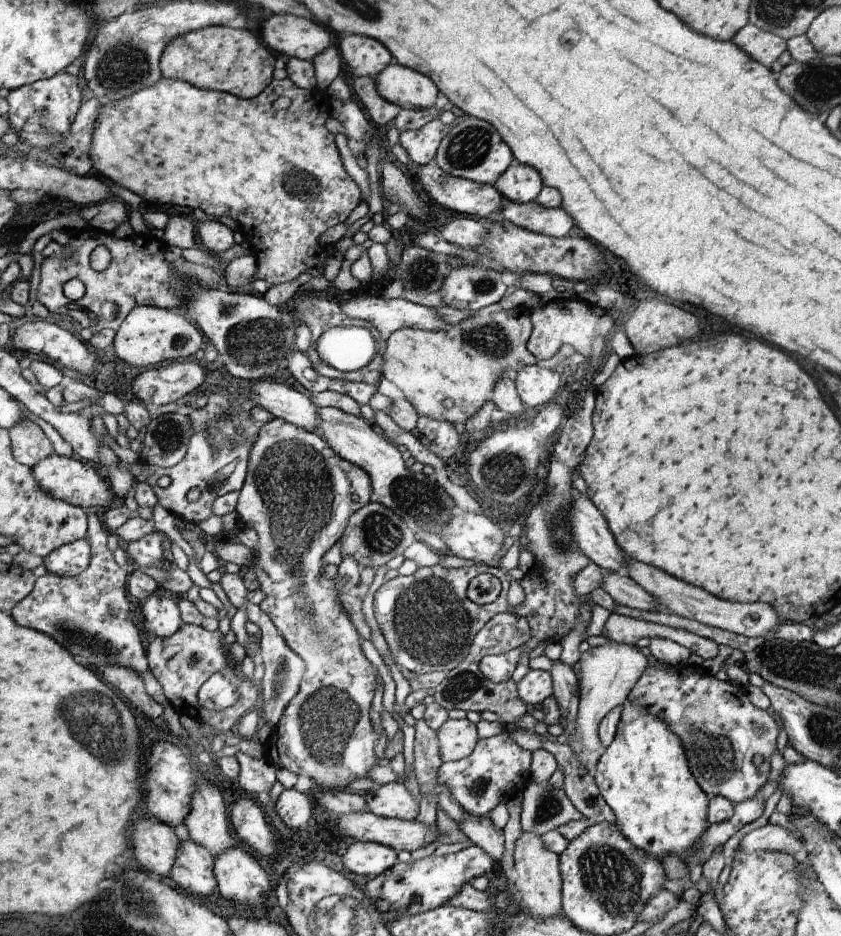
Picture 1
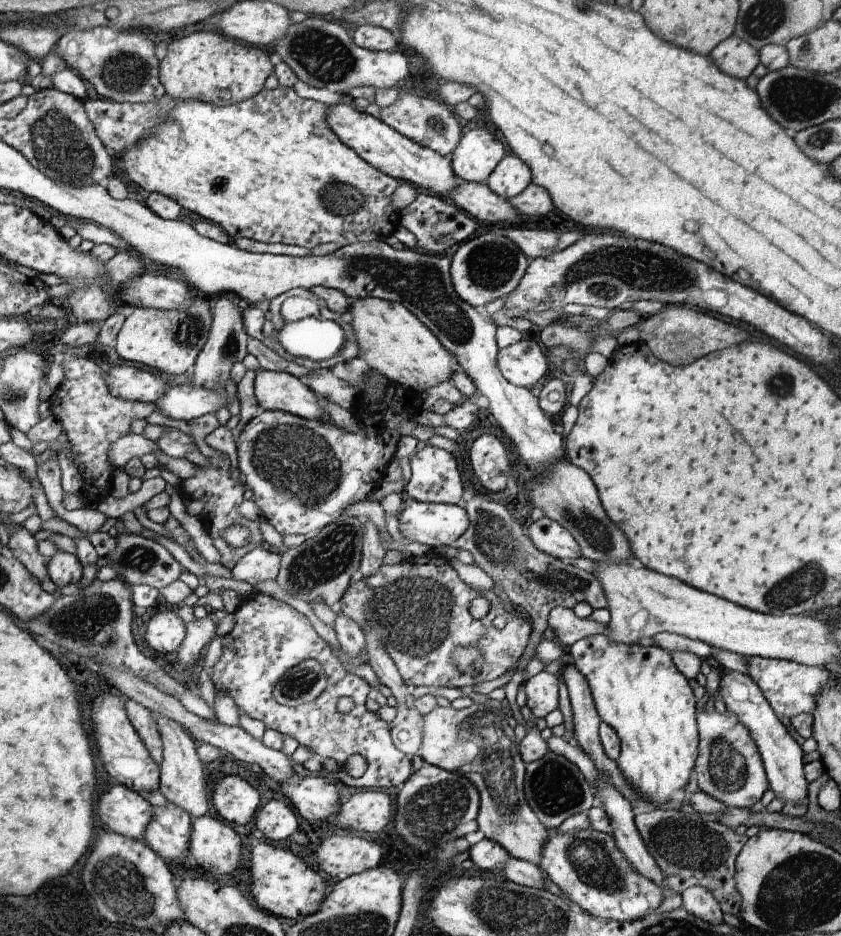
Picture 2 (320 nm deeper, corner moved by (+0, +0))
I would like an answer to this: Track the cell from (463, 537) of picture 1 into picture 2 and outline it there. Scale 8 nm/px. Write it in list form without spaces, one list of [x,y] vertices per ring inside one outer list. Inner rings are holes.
[[[408,497],[397,519],[408,542],[420,542],[431,548],[450,546],[470,526],[468,511],[457,504],[423,503]]]

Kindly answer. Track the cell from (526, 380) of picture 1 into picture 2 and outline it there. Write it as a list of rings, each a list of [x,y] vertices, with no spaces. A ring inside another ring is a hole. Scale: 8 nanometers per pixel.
[[[524,338],[500,350],[497,361],[511,383],[531,389],[548,372],[546,352],[538,342]]]

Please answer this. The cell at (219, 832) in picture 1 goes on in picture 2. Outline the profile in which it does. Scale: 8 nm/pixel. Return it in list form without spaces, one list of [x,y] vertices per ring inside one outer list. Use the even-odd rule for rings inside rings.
[[[149,710],[158,727],[164,748],[164,761],[160,764],[161,775],[159,791],[164,793],[168,801],[181,806],[192,816],[202,816],[208,812],[208,794],[206,794],[206,782],[204,772],[198,754],[196,744],[188,736],[188,730],[182,723],[160,714],[158,711]]]

